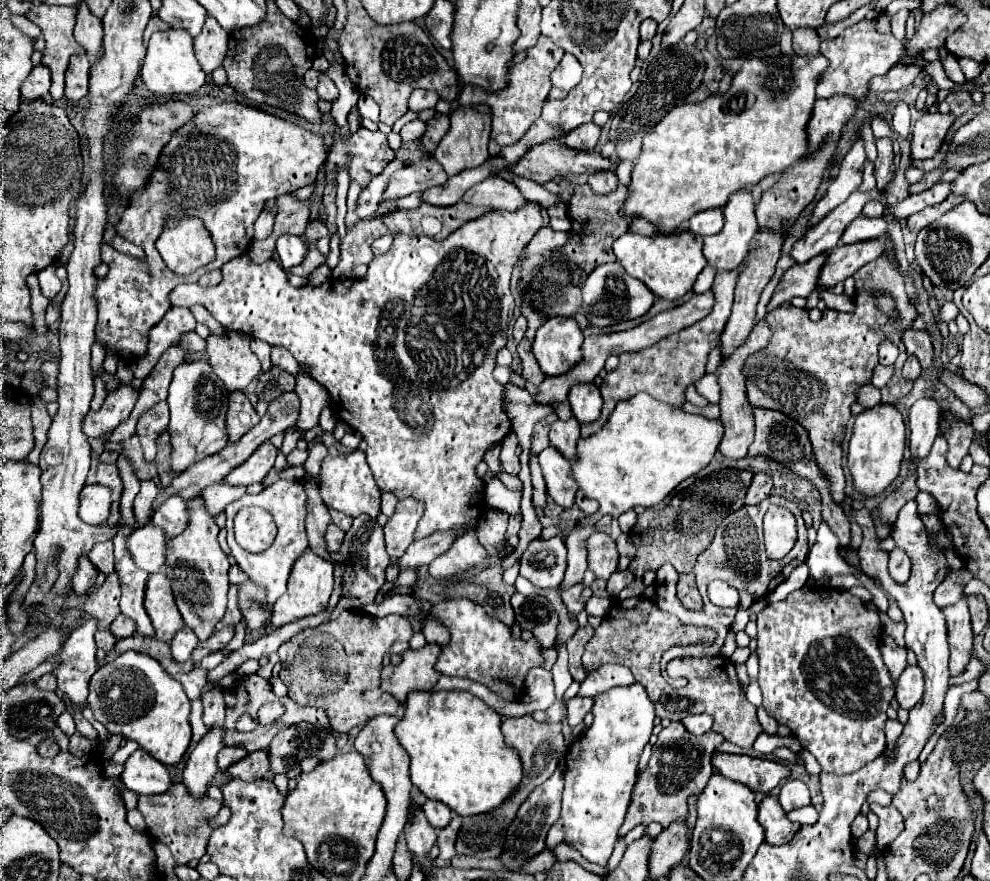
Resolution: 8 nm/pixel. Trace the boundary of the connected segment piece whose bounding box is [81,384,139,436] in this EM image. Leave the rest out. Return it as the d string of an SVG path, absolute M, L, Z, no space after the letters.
M119 384L115 390L107 394L107 400L103 402L101 410L89 412L83 422L81 430L87 436L103 436L109 434L121 420L129 416L133 410L133 404L139 398L139 390L129 386L129 384Z

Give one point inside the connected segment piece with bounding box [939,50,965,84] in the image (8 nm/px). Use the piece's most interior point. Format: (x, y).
(949, 62)

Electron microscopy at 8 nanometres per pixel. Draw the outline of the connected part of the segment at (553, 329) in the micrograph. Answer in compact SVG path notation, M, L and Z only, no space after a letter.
M553 316L537 330L533 354L545 376L559 376L581 360L583 334L575 318Z

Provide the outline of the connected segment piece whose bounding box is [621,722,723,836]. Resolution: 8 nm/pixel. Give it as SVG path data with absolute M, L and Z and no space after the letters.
M671 722L667 728L659 732L659 742L653 746L653 758L645 772L637 778L633 800L625 822L621 826L621 836L625 836L637 824L659 822L667 828L673 820L687 816L687 798L691 794L699 794L709 778L711 778L711 754L723 742L723 736L717 732L707 732L703 736L695 736L687 732L681 722Z

